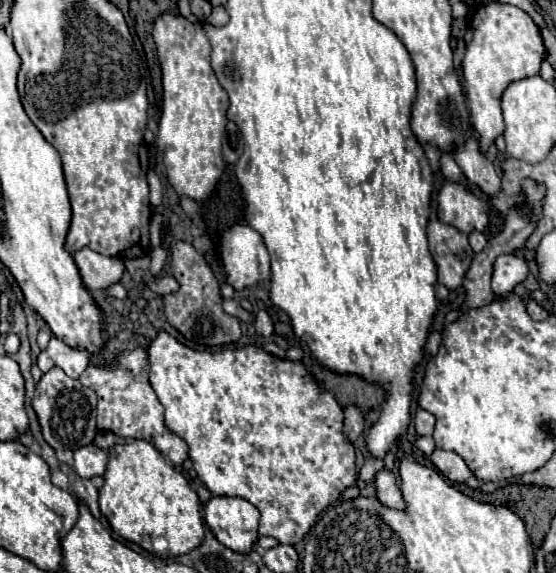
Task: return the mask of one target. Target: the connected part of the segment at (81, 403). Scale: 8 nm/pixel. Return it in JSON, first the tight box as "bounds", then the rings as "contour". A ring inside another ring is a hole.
{"bounds":[33,367,97,451],"contour":[[[53,367],[51,371],[47,371],[43,375],[43,379],[37,383],[37,391],[35,391],[35,397],[33,397],[33,409],[39,417],[45,441],[53,449],[65,447],[65,449],[71,449],[71,451],[93,443],[95,433],[97,433],[95,403],[97,403],[97,395],[89,387],[81,385],[77,379],[67,377],[63,373],[63,369]]]}

